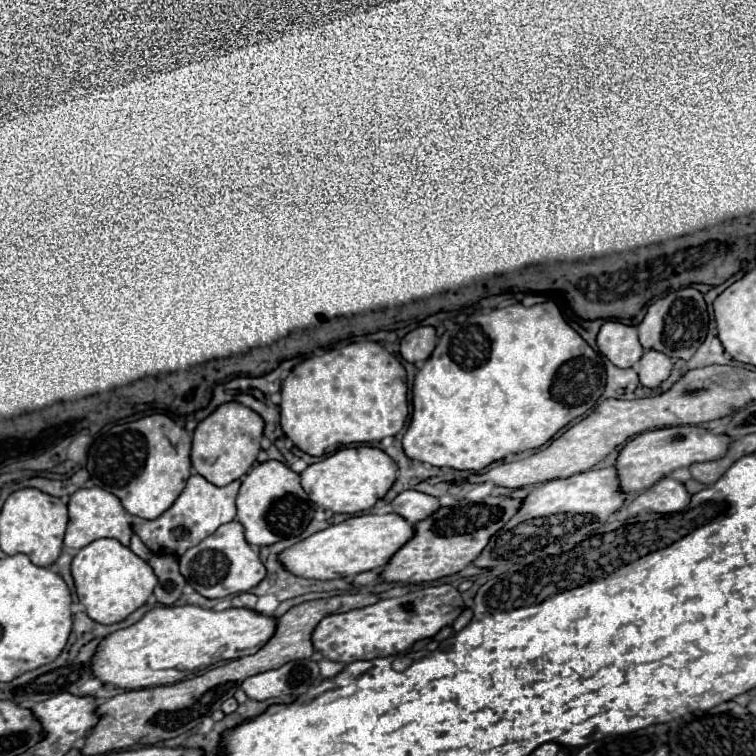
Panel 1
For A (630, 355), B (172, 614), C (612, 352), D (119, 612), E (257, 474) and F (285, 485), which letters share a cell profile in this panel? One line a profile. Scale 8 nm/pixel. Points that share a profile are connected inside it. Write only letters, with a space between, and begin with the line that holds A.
A C
B
D
E F

